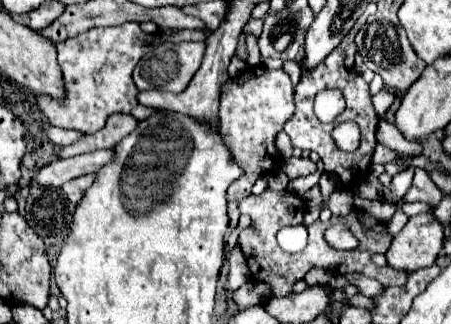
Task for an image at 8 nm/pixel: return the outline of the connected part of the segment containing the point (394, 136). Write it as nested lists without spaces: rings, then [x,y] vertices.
[[[382,120],[378,124],[376,139],[392,150],[404,155],[420,155],[422,146],[416,142],[407,141],[395,125]]]

